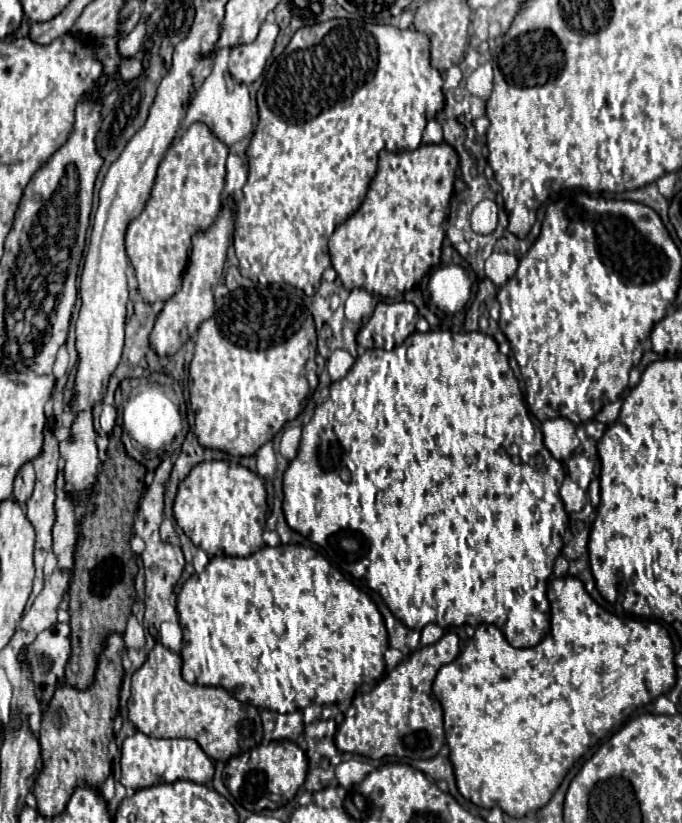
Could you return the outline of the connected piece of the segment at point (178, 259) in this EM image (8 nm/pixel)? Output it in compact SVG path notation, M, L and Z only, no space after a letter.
M204 123L190 125L176 145L166 151L148 205L126 231L126 253L136 271L138 291L146 303L166 301L180 289L192 235L198 229L210 227L220 211L226 157L228 147Z

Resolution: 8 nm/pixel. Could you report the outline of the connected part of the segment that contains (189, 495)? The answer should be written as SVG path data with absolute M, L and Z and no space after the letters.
M208 461L198 463L184 483L180 483L174 501L174 519L192 543L210 557L248 557L264 545L262 531L266 525L266 509L262 477L240 463Z

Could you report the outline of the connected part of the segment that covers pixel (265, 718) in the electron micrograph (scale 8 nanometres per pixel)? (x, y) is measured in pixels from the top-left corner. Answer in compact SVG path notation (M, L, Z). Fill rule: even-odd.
M300 710L286 713L286 715L280 715L274 711L262 711L262 723L264 723L266 741L278 741L278 739L296 741L296 737L304 731Z

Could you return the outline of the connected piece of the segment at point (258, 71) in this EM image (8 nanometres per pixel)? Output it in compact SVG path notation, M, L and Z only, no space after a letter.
M266 21L262 25L256 41L236 45L232 49L228 69L230 69L230 75L238 83L254 83L262 75L266 61L272 55L278 33L280 33L280 27L274 21Z

